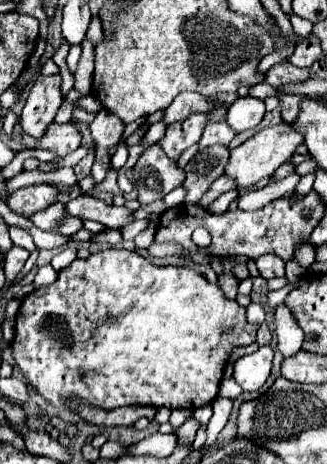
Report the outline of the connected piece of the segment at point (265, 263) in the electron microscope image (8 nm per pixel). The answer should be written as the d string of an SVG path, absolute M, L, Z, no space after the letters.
M263 254L261 258L255 260L259 272L263 278L275 278L275 276L285 276L285 262L277 258L275 254Z

